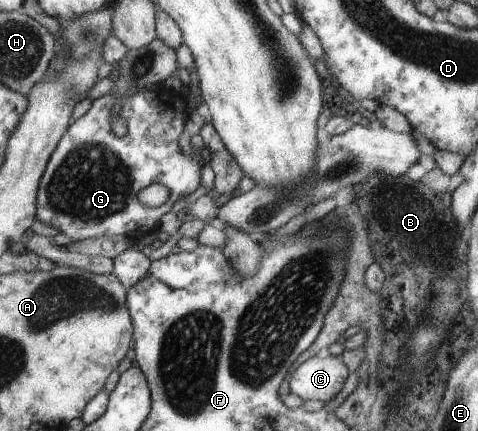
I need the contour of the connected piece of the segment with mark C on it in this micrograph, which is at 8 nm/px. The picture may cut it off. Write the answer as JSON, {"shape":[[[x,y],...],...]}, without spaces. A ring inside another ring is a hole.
{"shape":[[[341,356],[310,357],[293,370],[289,389],[304,402],[330,401],[342,390],[348,374],[348,367]]]}

